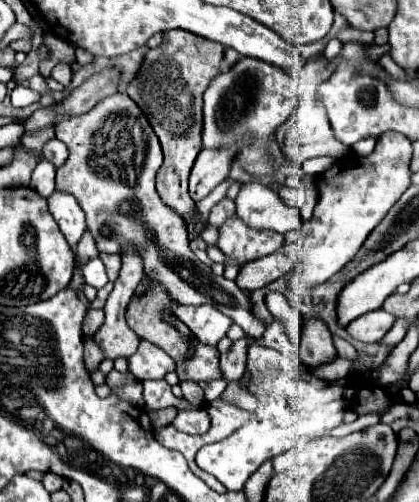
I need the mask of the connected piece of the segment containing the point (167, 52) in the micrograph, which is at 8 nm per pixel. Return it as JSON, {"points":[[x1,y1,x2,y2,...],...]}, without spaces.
{"points":[[166,31,160,47,150,49,136,77,128,83,126,93,142,109,164,151,164,163,156,173,156,191,182,217,194,211,194,201,188,195,188,175,202,151,202,95,212,79,222,71,224,45,194,37,186,31]]}

